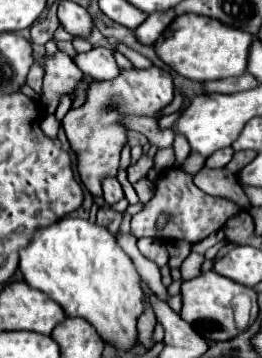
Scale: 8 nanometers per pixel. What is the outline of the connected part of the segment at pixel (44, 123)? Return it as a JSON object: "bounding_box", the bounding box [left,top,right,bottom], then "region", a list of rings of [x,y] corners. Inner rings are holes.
{"bounding_box":[41,114,59,138],"region":[[[45,114],[41,120],[41,130],[45,132],[45,136],[49,138],[57,138],[57,130],[59,130],[59,122],[53,114]]]}

